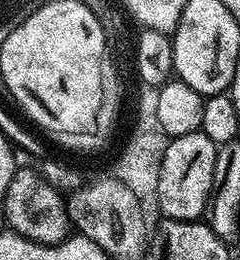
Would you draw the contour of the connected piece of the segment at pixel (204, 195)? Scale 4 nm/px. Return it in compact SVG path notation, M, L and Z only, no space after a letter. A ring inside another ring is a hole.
M203 132L172 138L159 167L158 201L162 214L171 220L201 221L213 195L218 145Z

